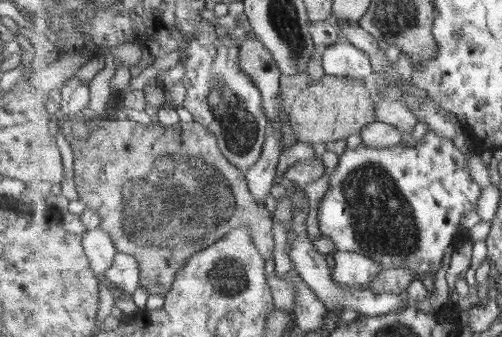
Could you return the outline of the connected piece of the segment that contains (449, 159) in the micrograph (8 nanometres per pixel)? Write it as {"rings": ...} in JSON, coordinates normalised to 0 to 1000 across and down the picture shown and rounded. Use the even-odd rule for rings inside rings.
{"rings":[[[851,386],[849,398],[841,404],[831,427],[823,436],[813,436],[805,421],[767,439],[747,439],[725,424],[709,433],[705,442],[691,442],[681,466],[675,469],[673,487],[657,519],[653,564],[647,570],[641,599],[633,617],[633,665],[637,685],[651,700],[657,700],[665,712],[665,727],[675,745],[705,745],[721,751],[737,769],[745,769],[753,780],[753,792],[759,801],[773,798],[815,798],[829,813],[829,828],[847,810],[857,810],[867,822],[869,807],[880,798],[880,769],[888,769],[892,757],[892,736],[904,739],[904,721],[912,709],[912,691],[922,685],[924,697],[932,691],[932,680],[916,680],[918,650],[930,626],[950,620],[950,602],[954,599],[956,573],[960,573],[962,555],[946,531],[940,531],[930,487],[930,469],[922,442],[908,442],[904,418],[900,412],[888,412],[876,407],[861,386]]]}

